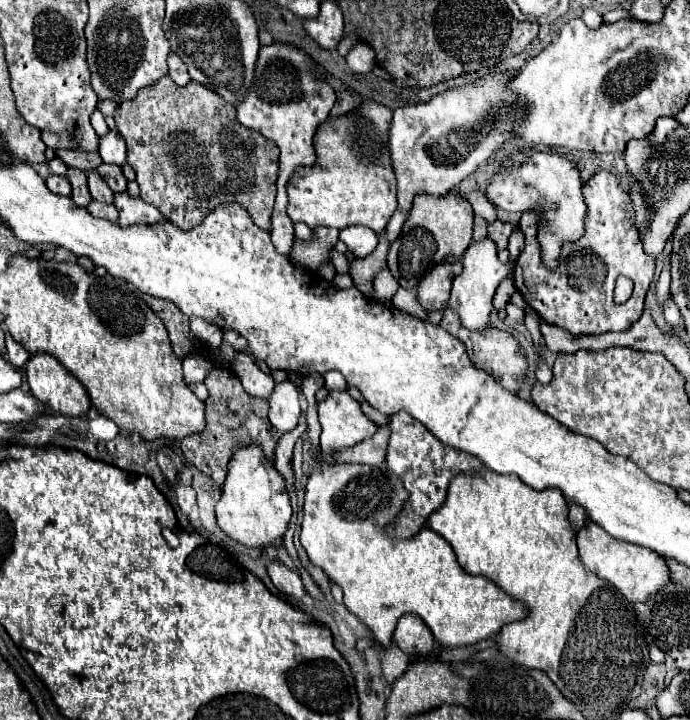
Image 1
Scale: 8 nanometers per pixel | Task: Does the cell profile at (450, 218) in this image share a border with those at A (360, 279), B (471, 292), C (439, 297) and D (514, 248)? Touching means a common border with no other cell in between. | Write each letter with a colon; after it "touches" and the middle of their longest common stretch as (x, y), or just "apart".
A: touches (387, 254)
B: touches (466, 249)
C: touches (442, 261)
D: apart

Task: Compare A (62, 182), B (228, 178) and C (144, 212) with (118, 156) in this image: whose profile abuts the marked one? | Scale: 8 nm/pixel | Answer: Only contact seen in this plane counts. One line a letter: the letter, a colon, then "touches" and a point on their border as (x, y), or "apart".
A: apart
B: touches (124, 142)
C: apart

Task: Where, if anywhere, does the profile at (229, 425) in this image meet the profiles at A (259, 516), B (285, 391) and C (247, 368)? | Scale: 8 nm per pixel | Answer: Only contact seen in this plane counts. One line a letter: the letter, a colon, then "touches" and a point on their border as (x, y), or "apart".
A: touches (233, 452)
B: touches (269, 419)
C: touches (242, 385)

